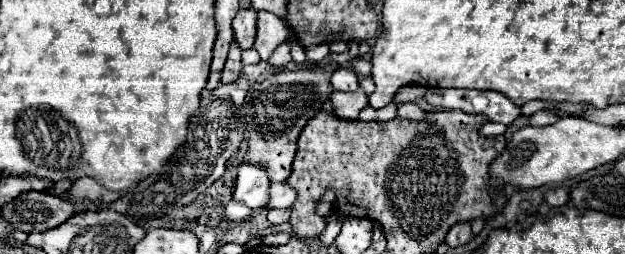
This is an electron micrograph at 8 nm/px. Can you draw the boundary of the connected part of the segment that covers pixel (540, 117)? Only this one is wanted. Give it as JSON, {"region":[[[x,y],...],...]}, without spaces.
{"region":[[[537,111],[537,113],[531,115],[529,119],[531,119],[531,125],[533,126],[547,126],[553,125],[553,123],[557,121],[557,117],[559,117],[559,115],[555,115],[555,113],[551,113],[551,111]]]}

